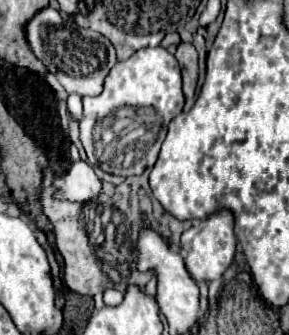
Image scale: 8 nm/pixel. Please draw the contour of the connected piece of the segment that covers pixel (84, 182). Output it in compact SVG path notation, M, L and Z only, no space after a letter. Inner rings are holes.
M74 162L64 176L54 178L58 188L58 198L70 202L90 202L102 194L102 180L96 176L94 168L86 162Z

